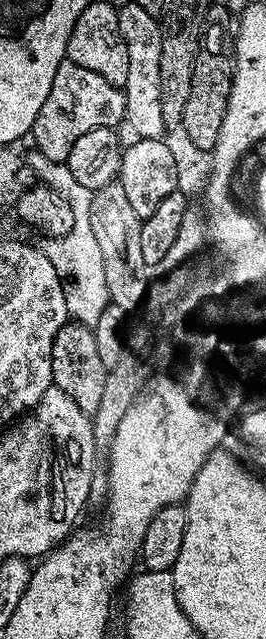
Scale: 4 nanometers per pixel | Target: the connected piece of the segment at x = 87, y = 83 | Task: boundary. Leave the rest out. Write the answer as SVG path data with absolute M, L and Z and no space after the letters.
M63 62L58 65L58 73L54 73L54 85L50 85L50 94L42 109L38 109L38 117L34 117L34 125L30 132L35 150L46 153L50 161L67 163L70 149L74 149L74 141L78 137L90 133L90 129L110 127L119 128L125 122L124 110L126 101L121 88L110 85L106 77L98 77L91 69L82 69L82 65Z

